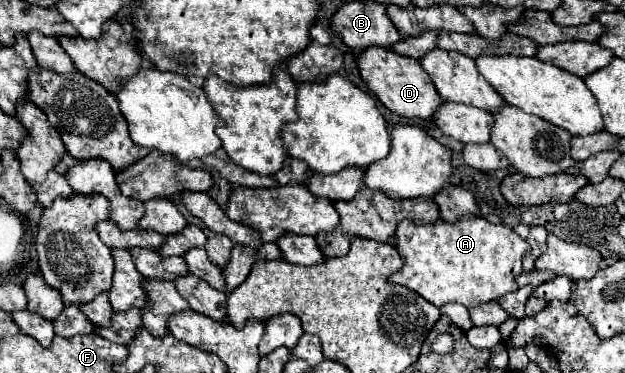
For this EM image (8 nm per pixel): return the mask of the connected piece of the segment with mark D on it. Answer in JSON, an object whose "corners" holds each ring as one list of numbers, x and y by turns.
{"corners":[[373,46,367,48,357,58,357,64,359,64,361,78,375,92,381,104,399,116,429,120,441,108,441,104,445,104,445,98,439,96,429,74,423,70,423,66,417,60,399,56,393,50,379,50,379,46]]}

